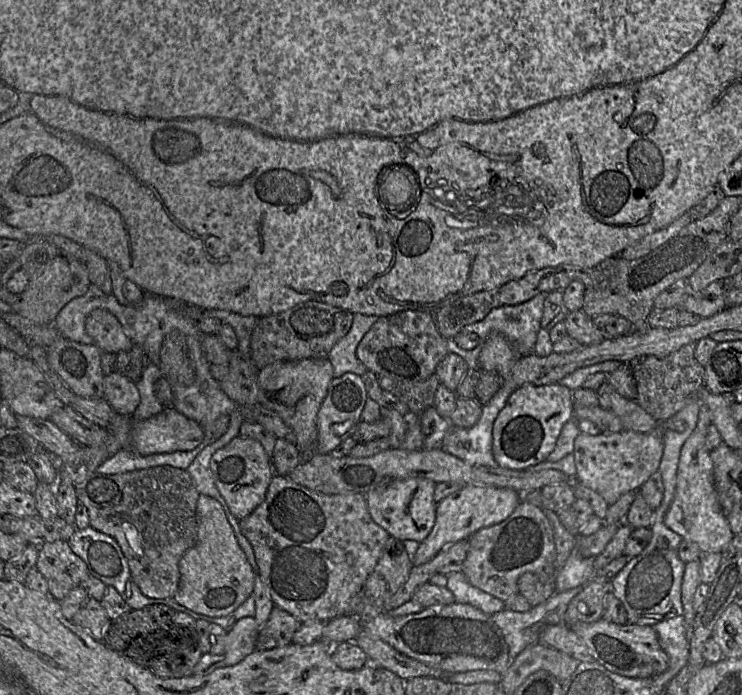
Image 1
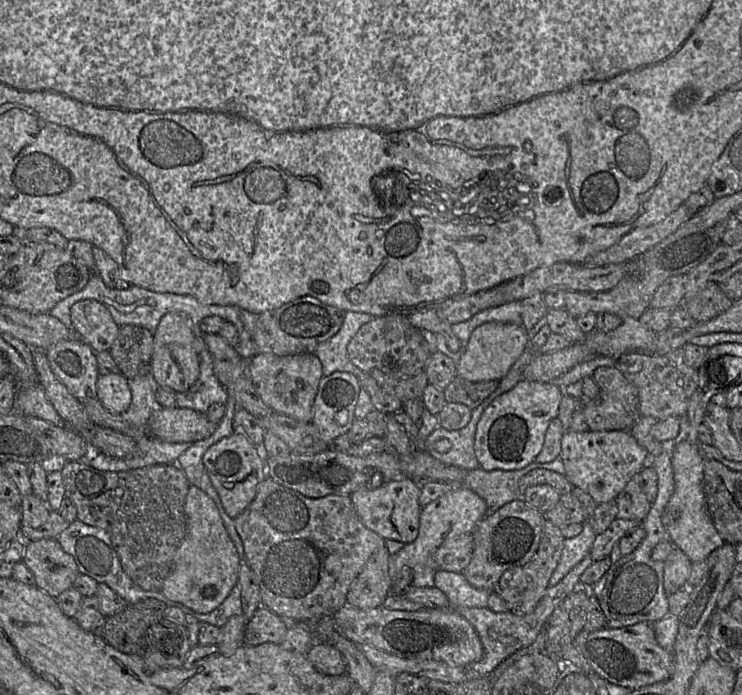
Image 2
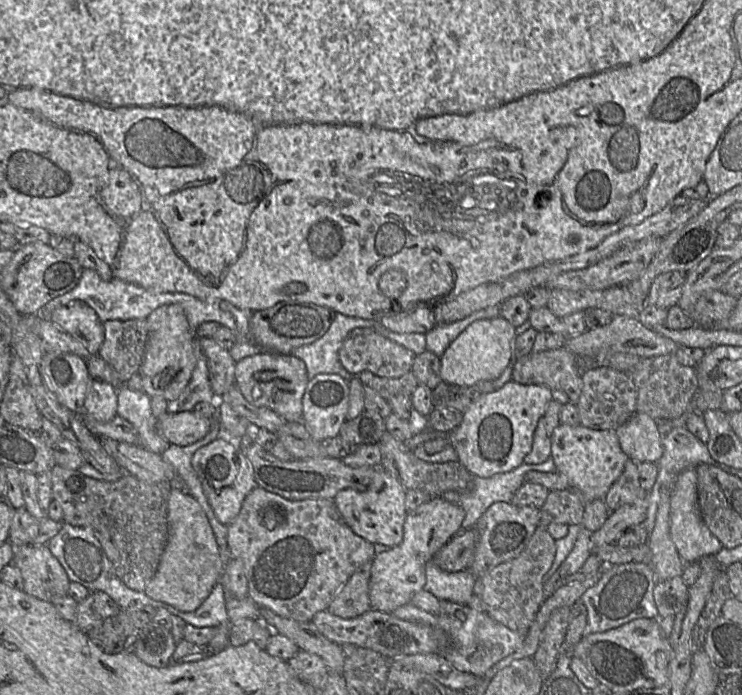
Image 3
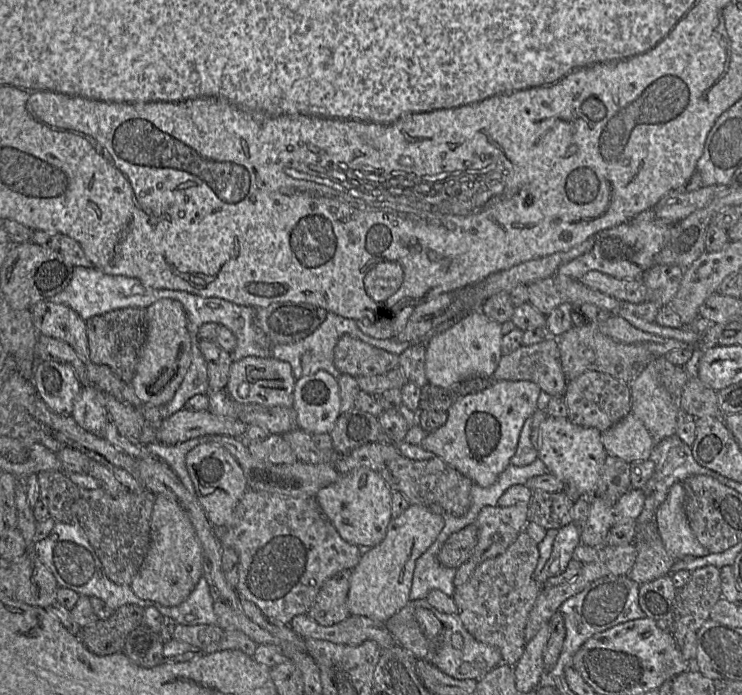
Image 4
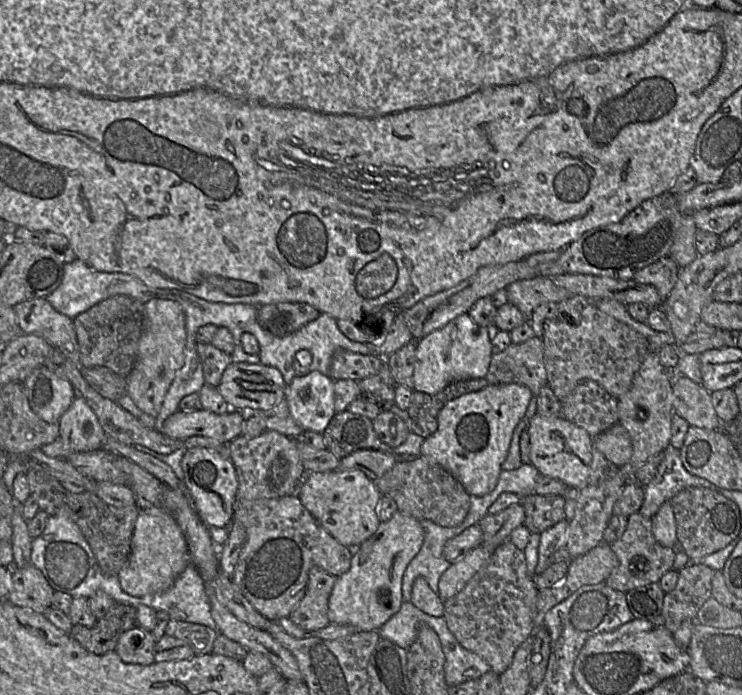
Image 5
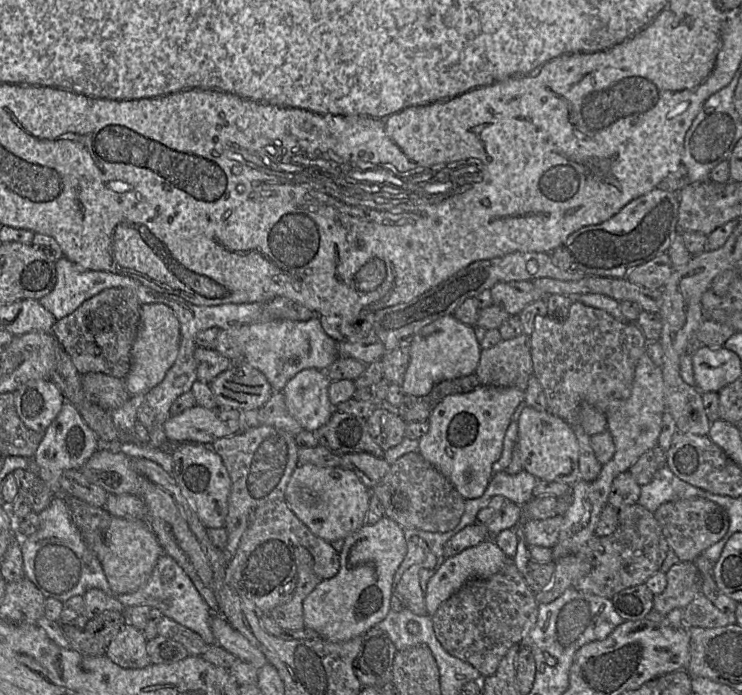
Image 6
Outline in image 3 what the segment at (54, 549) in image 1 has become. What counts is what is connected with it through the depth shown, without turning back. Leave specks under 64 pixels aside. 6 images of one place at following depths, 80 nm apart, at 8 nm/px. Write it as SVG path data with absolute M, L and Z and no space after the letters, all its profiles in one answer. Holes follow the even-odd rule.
M47 544L16 549L12 564L21 571L25 593L53 604L67 595L71 582Z

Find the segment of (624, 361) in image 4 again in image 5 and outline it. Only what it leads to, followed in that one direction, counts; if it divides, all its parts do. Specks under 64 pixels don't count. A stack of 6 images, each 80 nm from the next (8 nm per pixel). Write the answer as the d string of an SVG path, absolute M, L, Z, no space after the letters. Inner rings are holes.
M592 302L585 305L577 324L549 319L544 322L543 329L541 338L544 343L547 385L560 402L580 381L586 379L596 381L613 397L623 396L651 351L647 338L601 311Z

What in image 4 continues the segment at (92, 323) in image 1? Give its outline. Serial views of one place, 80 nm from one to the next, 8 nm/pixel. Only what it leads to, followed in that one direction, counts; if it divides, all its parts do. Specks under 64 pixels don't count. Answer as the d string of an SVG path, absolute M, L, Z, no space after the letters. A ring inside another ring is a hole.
M41 301L30 310L33 324L39 335L48 336L68 343L85 363L89 348L86 321L70 307Z

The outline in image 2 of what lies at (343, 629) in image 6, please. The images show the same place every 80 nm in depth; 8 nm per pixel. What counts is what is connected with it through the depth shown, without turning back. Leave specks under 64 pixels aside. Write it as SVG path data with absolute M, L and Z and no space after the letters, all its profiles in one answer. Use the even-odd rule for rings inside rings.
M459 486L422 507L417 538L392 554L389 559L391 595L404 596L410 586L434 587L433 557L448 541L463 534L473 534L478 524L488 515L488 507L471 489Z

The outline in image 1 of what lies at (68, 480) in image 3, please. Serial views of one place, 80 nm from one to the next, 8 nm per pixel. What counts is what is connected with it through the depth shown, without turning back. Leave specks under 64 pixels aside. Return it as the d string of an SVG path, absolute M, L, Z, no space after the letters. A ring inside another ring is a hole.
M168 465L118 474L103 474L96 471L88 475L83 481L77 483L75 485L75 491L79 503L87 509L90 527L110 535L119 544L125 558L127 559L131 577L140 588L141 592L150 598L173 598L178 590L180 581L179 561L185 552L192 548L197 541L196 507L200 492L196 489L188 471L186 469L180 469Z

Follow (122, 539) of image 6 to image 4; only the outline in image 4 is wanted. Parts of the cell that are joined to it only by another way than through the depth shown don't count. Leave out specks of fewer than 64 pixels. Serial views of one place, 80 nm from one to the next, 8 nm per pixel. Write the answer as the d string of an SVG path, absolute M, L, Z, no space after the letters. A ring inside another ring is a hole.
M157 496L151 516L150 546L129 587L143 600L174 607L186 600L202 576L202 548L188 514L175 499Z

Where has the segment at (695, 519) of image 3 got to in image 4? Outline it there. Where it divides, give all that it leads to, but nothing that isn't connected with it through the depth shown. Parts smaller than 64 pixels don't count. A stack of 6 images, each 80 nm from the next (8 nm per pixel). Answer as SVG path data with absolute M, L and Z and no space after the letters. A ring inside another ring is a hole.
M675 483L656 510L655 523L664 549L673 558L692 559L711 554L692 532L685 510L683 483Z

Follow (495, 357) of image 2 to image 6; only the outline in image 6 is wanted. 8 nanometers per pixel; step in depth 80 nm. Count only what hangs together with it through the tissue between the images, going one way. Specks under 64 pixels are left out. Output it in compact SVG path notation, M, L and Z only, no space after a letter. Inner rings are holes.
M453 314L421 328L409 342L410 362L400 385L403 393L423 396L443 380L474 374L482 351L476 331L475 327L460 322Z

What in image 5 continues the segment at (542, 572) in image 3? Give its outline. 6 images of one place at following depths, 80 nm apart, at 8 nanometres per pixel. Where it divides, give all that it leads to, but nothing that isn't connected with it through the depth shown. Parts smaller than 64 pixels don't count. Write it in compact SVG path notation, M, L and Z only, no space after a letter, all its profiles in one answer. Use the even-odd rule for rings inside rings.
M507 540L495 549L489 562L461 591L444 601L443 618L460 646L479 655L489 664L491 671L501 674L510 666L516 650L535 628L537 593L538 589L527 571L524 550Z

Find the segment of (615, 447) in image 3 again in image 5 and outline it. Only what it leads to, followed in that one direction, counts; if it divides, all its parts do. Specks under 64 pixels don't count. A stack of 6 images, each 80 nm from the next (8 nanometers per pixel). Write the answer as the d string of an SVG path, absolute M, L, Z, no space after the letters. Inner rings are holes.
M539 413L529 419L529 459L540 475L580 489L588 484L589 465L592 460L593 437L583 428L562 415L544 416Z

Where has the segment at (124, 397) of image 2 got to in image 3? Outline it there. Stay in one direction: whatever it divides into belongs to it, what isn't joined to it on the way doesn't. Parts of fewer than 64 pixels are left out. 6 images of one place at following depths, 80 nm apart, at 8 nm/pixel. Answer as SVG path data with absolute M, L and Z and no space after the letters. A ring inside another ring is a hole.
M92 380L88 390L84 411L97 421L109 422L117 416L118 390L115 386Z

